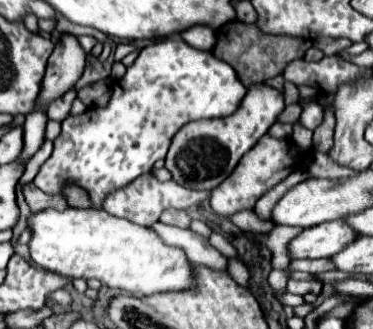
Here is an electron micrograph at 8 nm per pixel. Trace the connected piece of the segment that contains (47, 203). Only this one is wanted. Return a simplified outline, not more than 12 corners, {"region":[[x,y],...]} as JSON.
{"region":[[34,183],[22,185],[32,211],[66,209],[62,195],[42,193]]}

